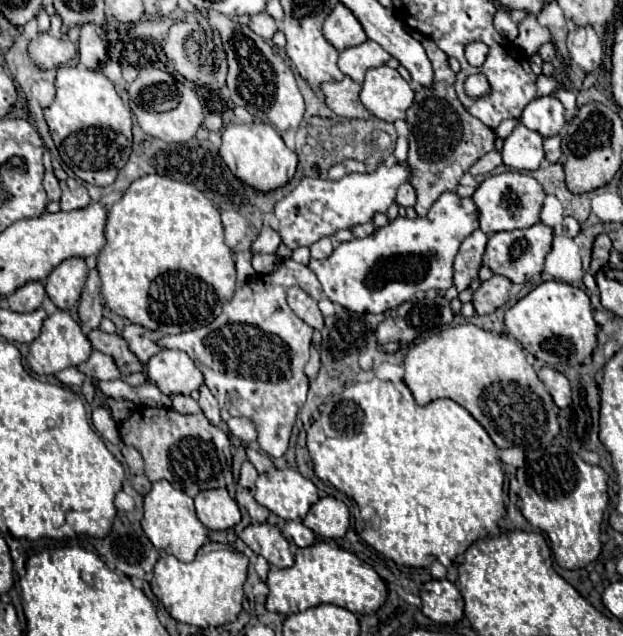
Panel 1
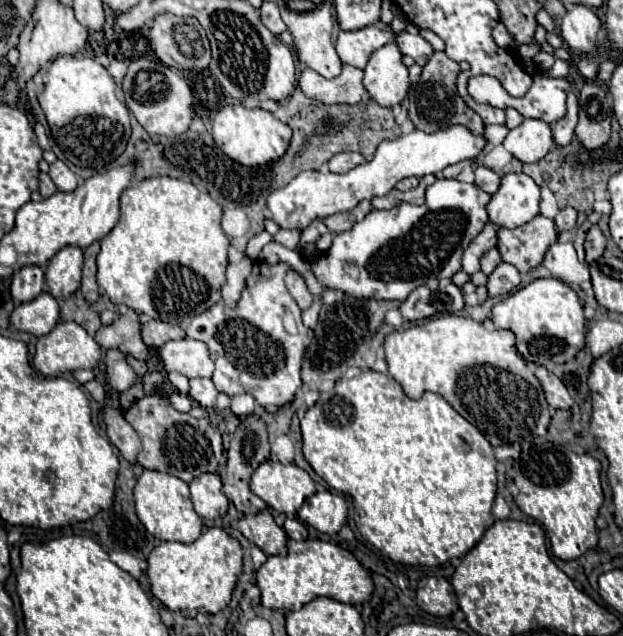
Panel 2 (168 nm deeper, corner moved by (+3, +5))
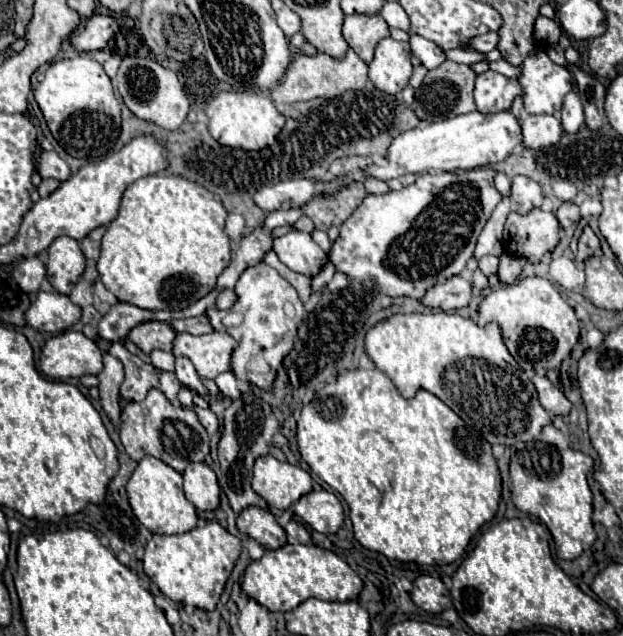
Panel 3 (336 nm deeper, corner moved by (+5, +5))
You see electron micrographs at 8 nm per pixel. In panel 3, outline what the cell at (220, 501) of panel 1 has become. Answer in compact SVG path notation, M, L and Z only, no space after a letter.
M191 462L183 472L183 494L197 510L219 506L219 484L215 472L205 462Z

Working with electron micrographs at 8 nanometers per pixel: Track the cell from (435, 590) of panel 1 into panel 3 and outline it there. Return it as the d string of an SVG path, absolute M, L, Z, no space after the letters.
M427 574L419 576L413 582L411 598L425 612L437 614L437 612L443 612L445 608L451 606L451 598L449 598L449 592L443 586L443 582L439 578L433 578L433 576L427 576Z

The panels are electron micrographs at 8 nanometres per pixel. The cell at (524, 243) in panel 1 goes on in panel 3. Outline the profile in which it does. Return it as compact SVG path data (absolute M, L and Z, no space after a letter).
M541 208L529 210L527 214L511 212L507 216L503 244L511 256L539 262L545 252L551 252L559 244L559 230L555 214Z

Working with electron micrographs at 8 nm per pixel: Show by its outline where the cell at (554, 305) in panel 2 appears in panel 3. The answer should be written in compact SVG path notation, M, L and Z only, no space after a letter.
M527 276L511 286L493 290L483 298L477 312L479 324L495 322L501 326L507 350L525 372L529 372L529 368L537 374L557 370L579 340L579 320L573 308L561 298L559 290L549 280L539 276Z

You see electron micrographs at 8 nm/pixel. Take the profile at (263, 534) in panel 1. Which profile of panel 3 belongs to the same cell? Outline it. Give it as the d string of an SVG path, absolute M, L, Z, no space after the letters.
M257 506L245 508L237 516L237 528L239 532L255 538L261 546L271 548L271 550L281 548L287 542L285 530L277 524L275 516L265 508L257 508Z

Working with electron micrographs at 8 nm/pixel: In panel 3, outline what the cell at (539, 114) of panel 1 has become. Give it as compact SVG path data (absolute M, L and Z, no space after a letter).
M535 44L535 50L521 64L517 78L523 90L525 110L529 114L555 114L561 110L565 94L573 90L573 76L547 56L545 46Z

